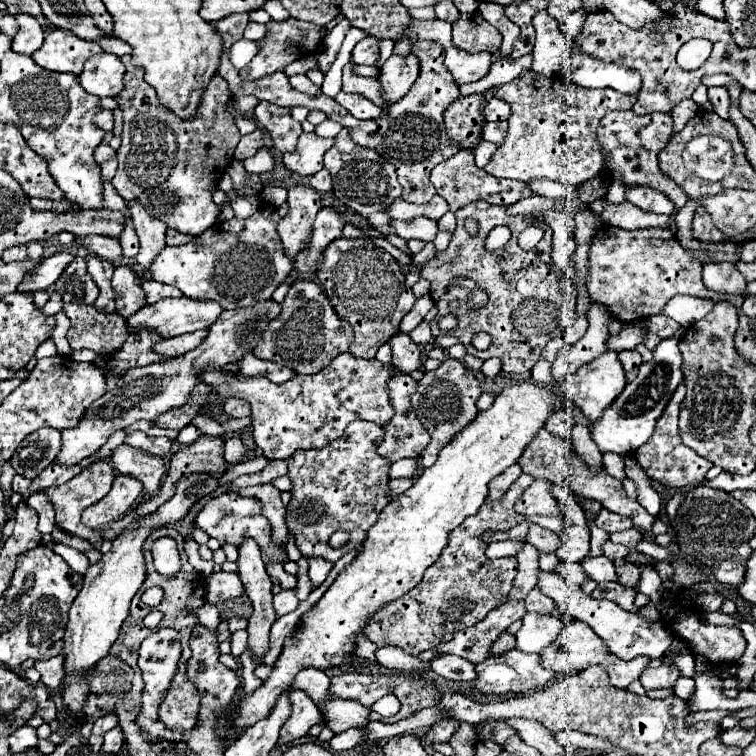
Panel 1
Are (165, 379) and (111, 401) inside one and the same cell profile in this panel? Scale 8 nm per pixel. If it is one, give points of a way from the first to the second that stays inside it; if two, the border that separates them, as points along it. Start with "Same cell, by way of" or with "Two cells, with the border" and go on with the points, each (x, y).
Same cell, by way of (148, 388)

